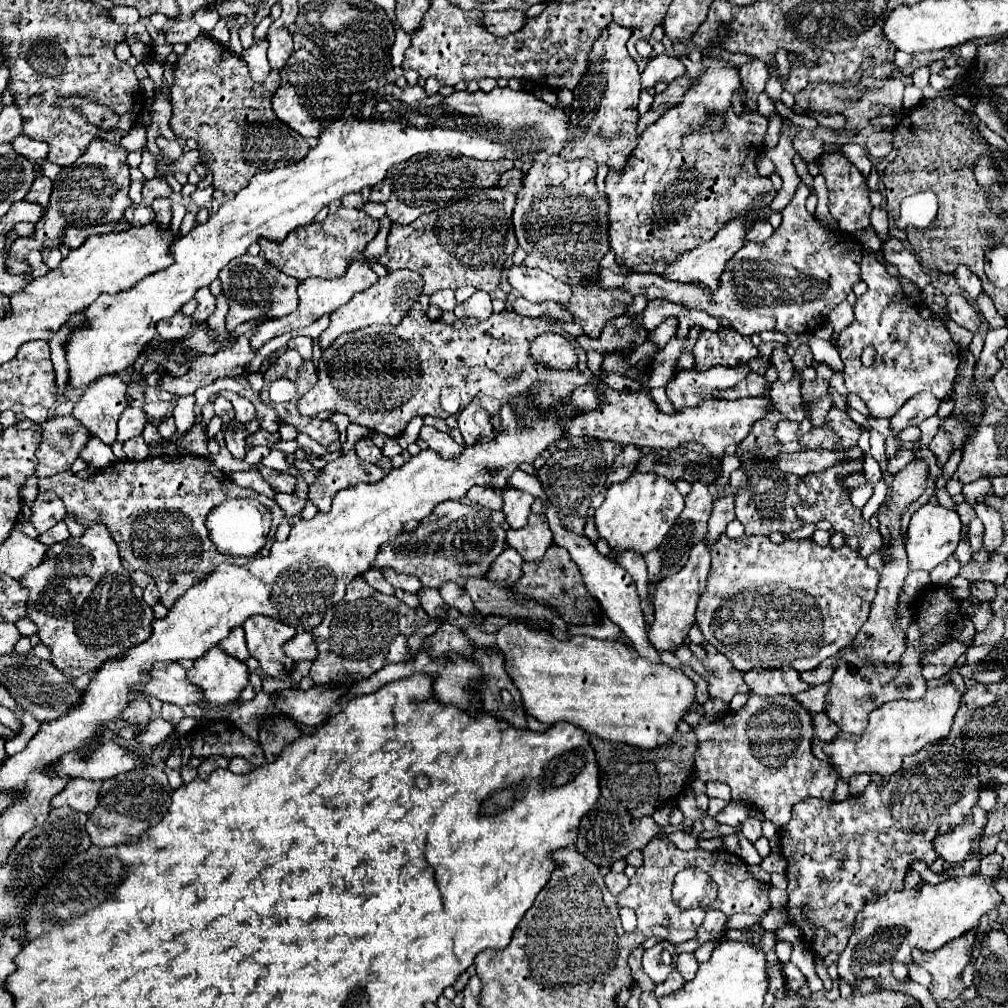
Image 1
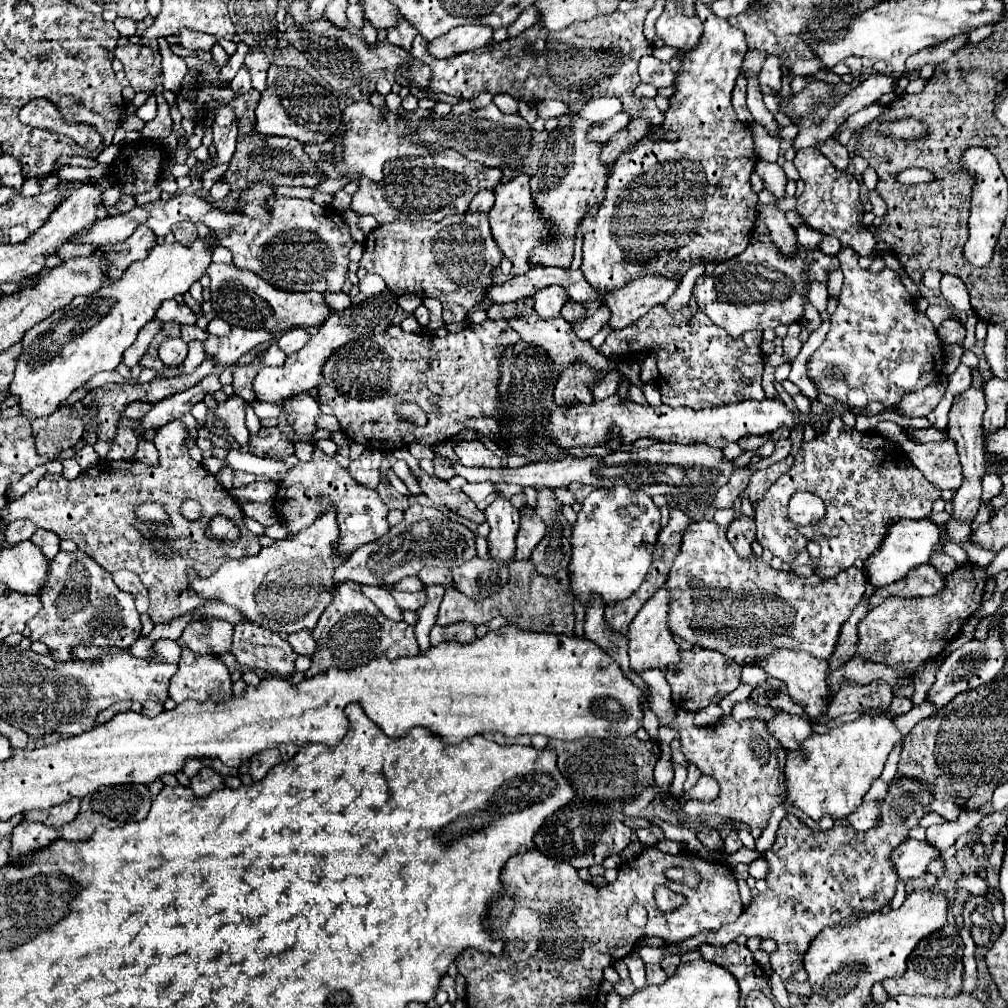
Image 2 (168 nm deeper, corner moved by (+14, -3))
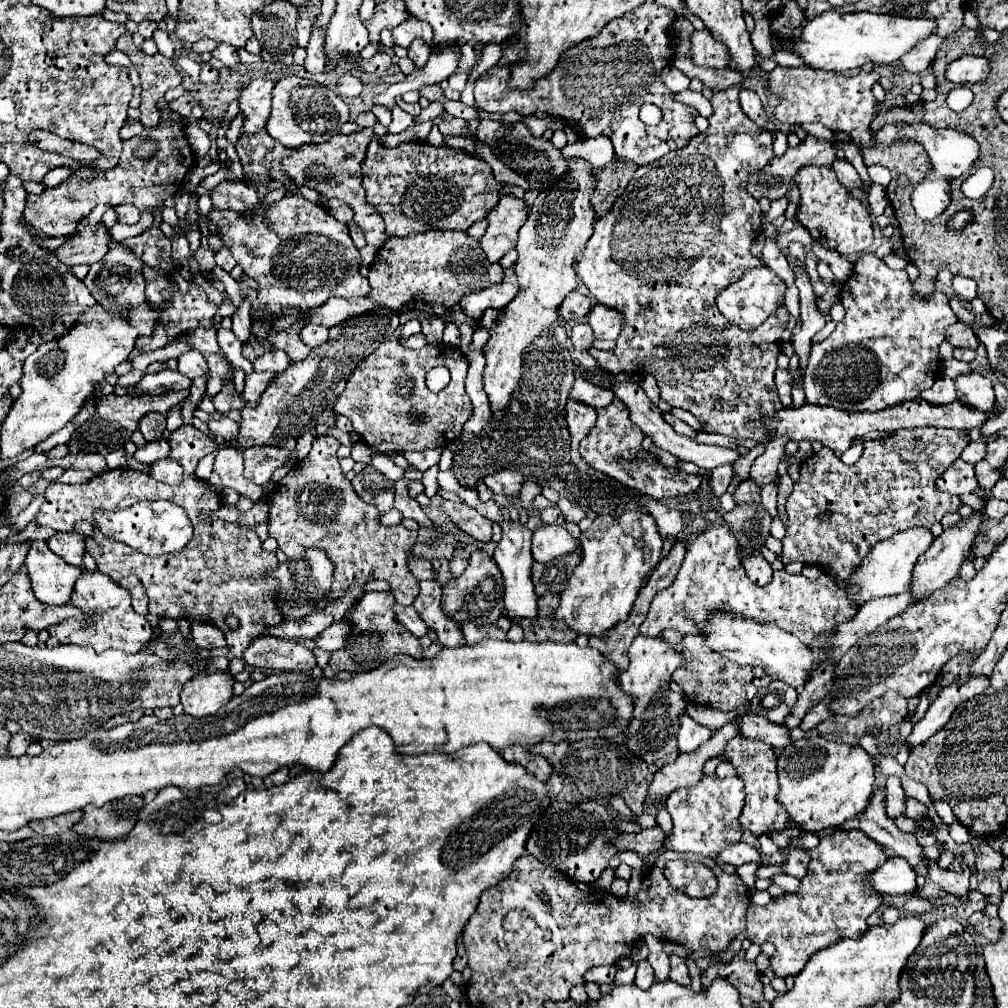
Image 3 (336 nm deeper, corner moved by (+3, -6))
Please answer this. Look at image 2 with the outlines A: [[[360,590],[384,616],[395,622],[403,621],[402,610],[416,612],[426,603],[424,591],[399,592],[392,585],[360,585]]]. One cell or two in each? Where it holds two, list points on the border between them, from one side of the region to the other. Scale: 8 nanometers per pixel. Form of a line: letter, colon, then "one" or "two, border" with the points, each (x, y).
A: two, border (386, 586), (386, 591), (402, 609)

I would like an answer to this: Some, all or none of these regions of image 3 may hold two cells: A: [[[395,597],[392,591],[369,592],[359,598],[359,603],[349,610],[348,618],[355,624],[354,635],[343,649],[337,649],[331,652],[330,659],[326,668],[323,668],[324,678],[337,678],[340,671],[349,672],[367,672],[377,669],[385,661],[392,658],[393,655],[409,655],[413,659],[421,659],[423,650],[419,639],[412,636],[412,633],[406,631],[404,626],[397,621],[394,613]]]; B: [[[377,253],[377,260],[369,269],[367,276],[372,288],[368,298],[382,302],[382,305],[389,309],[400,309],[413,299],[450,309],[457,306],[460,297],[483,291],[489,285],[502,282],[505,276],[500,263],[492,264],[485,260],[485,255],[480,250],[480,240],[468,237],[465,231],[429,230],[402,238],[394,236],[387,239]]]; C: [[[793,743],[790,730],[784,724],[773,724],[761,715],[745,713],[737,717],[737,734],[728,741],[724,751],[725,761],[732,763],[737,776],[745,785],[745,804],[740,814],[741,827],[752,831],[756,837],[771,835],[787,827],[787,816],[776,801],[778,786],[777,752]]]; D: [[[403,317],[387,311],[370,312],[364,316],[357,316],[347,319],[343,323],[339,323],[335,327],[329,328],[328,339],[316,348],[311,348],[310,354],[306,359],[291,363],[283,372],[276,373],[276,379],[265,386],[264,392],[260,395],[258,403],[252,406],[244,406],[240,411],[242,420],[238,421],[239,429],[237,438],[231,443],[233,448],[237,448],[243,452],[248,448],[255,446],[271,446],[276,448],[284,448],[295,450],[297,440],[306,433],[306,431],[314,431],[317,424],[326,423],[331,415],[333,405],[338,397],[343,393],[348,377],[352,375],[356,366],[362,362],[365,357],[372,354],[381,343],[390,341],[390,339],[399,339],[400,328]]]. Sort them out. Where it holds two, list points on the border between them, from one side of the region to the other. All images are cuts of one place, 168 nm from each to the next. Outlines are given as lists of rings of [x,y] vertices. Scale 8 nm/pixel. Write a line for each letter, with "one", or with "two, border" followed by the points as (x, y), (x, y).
A: one
B: one
C: two, border (737, 734), (739, 733), (748, 739), (757, 739), (765, 742), (777, 751)
D: one

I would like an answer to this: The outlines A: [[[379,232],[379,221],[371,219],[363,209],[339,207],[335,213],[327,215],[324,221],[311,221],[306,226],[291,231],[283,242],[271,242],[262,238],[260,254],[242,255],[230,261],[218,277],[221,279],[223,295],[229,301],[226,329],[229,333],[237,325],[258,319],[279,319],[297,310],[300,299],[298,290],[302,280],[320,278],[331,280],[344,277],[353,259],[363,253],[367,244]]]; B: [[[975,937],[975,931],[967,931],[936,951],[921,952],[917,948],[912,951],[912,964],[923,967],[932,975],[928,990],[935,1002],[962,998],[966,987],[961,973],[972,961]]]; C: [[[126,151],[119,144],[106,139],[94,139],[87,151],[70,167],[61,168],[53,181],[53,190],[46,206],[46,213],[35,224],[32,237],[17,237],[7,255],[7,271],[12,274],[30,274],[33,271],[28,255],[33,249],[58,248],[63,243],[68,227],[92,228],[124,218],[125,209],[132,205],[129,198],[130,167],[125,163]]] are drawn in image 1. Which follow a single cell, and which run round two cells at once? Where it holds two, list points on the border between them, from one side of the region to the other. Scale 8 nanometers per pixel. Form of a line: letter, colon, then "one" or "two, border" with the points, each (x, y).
A: two, border (260, 253), (268, 262), (285, 274), (301, 280)
B: one
C: one

